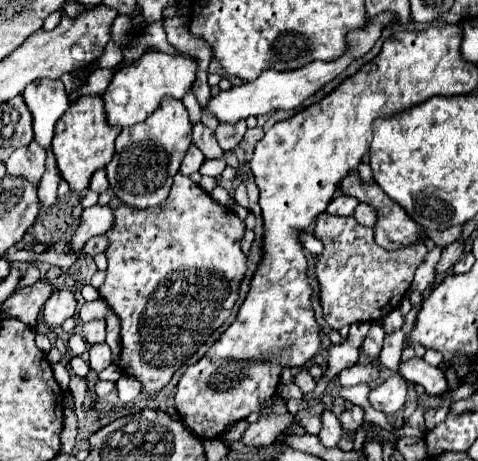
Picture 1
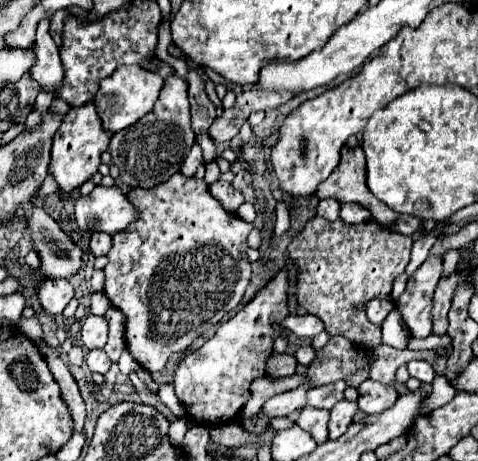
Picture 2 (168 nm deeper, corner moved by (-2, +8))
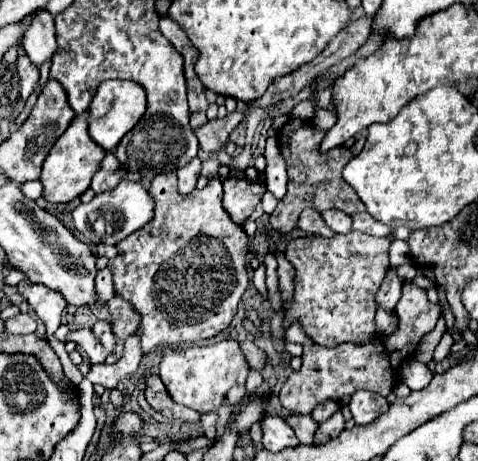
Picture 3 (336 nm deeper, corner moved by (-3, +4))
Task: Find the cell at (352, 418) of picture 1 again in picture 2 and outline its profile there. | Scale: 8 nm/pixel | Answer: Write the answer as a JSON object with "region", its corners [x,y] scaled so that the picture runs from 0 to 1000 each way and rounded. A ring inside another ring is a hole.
{"region":[[[715,868],[707,872],[695,889],[690,889],[690,915],[686,915],[686,937],[690,937],[690,950],[703,954],[711,950],[724,928],[732,924],[736,915],[736,902],[749,894],[749,876],[745,872],[728,872],[728,868]]]}

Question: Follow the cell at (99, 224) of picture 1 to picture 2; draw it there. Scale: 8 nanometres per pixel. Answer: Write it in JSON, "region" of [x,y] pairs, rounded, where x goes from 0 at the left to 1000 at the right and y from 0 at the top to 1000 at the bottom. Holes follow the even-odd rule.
{"region":[[[201,403],[184,425],[167,425],[159,434],[159,482],[172,499],[192,499],[192,503],[222,503],[222,508],[243,508],[264,499],[280,477],[289,477],[289,451],[268,434],[268,425],[247,408],[247,403]]]}

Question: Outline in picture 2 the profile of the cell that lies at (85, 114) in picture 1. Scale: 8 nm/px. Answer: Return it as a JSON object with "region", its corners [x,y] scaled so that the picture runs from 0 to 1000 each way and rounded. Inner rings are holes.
{"region":[[[180,221],[167,234],[146,234],[142,247],[134,252],[130,273],[121,278],[117,295],[113,295],[113,312],[109,312],[109,343],[105,343],[105,360],[100,373],[113,382],[121,408],[130,416],[151,416],[159,408],[167,408],[180,390],[188,390],[209,360],[209,338],[218,325],[226,325],[230,312],[230,286],[213,286],[209,278],[213,269],[205,269],[205,247],[192,221]]]}

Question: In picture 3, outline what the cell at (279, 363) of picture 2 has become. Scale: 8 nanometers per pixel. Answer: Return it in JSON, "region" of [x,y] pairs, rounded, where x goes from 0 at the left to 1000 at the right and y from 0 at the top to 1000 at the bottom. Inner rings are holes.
{"region":[[[513,738],[504,746],[504,755],[508,755],[508,768],[513,768],[521,794],[546,807],[554,798],[554,790],[559,790],[559,768],[546,755],[538,755],[538,746],[529,738]]]}

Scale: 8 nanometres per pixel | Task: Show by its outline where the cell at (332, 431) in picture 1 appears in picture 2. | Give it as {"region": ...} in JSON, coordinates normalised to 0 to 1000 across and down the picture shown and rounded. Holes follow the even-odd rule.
{"region":[[[636,881],[632,894],[628,894],[628,902],[623,902],[623,911],[619,911],[619,920],[623,920],[632,933],[649,937],[653,950],[657,950],[665,963],[674,963],[674,959],[686,954],[686,937],[682,937],[682,928],[686,928],[686,907],[690,907],[690,894],[674,894],[674,889],[665,889],[665,885]]]}

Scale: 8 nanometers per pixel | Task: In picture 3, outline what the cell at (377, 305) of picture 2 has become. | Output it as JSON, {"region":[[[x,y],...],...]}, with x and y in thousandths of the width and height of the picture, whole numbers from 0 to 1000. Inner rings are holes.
{"region":[[[818,581],[793,625],[793,633],[785,638],[785,655],[789,664],[797,664],[801,672],[810,677],[822,677],[826,672],[826,659],[835,655],[835,642],[839,642],[839,620],[843,620],[843,607],[835,607],[831,590]]]}

